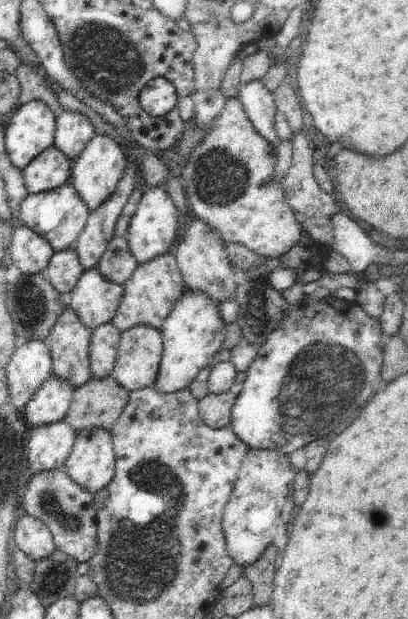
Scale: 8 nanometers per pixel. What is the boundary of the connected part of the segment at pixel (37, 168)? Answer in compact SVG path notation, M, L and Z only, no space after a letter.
M53 145L22 171L27 194L46 193L70 183L72 167L73 161Z

